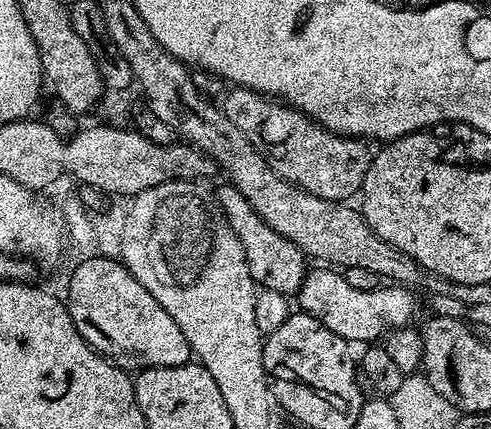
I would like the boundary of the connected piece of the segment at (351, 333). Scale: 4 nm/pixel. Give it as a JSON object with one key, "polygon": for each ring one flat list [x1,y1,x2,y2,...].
{"polygon":[[329,266,315,267,308,271,303,285,298,290,298,307,313,318,317,318,317,322,333,330,333,334,337,334,341,339,375,342,378,341,375,339,379,335,380,339,384,334,396,328,406,328,414,321,411,320,415,316,415,296,411,293,414,291,403,286,380,286,372,292,356,290,353,286,349,286,342,271]]}

